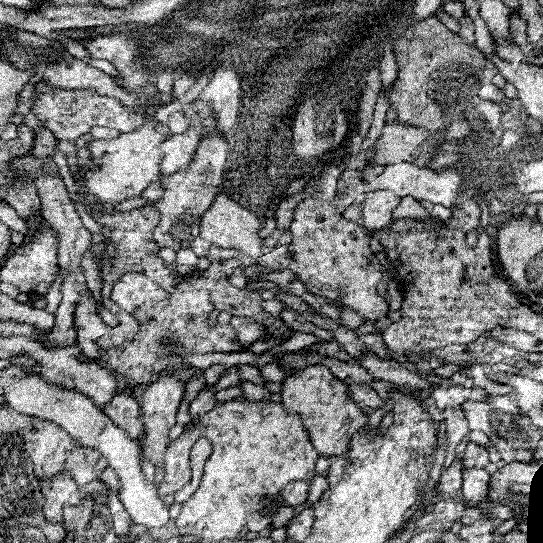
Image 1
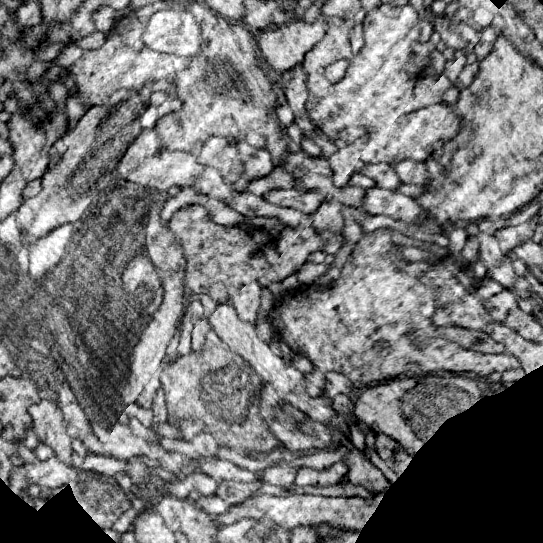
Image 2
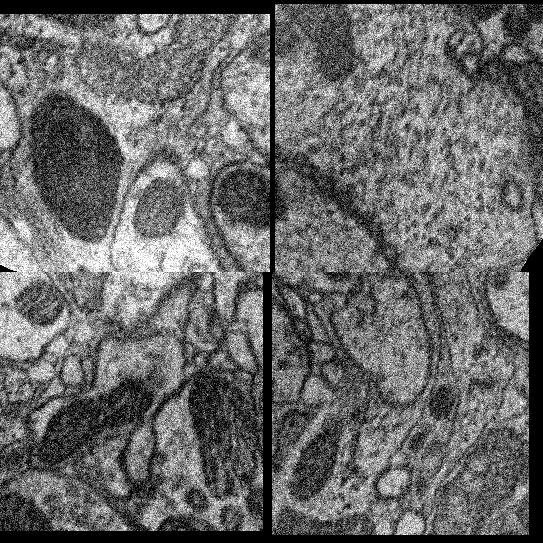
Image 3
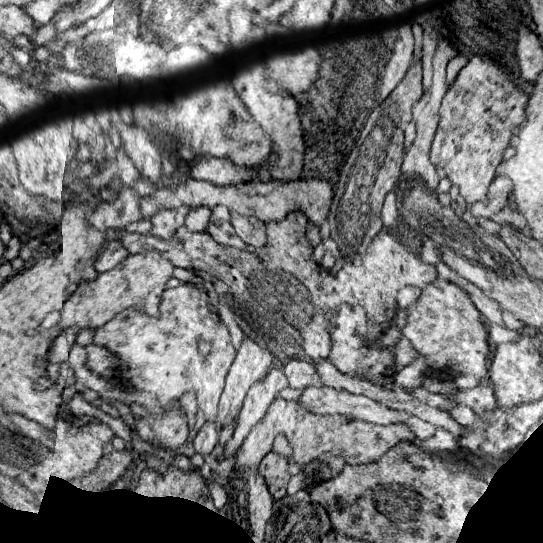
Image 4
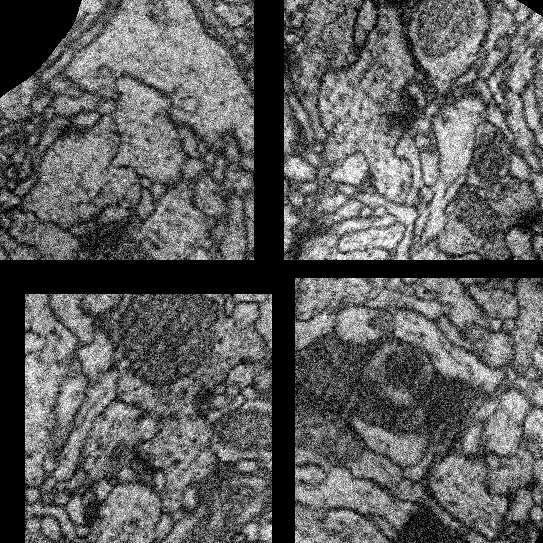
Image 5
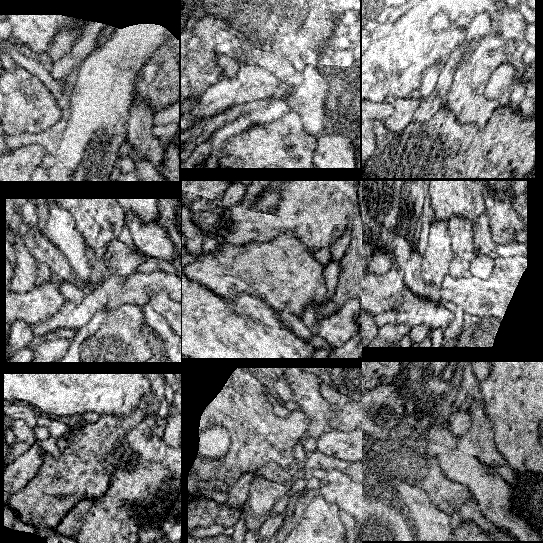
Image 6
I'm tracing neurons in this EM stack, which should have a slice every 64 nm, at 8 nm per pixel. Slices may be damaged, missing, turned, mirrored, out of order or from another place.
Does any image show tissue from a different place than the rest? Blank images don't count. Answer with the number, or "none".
3

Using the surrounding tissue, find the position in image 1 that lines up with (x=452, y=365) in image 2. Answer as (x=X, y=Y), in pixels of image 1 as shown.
(x=537, y=318)

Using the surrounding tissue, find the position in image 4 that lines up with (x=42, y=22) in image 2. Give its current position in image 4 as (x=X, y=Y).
(x=464, y=297)

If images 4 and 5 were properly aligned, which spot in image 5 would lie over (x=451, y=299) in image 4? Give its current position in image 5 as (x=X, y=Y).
(x=147, y=526)

